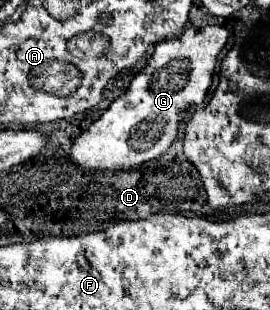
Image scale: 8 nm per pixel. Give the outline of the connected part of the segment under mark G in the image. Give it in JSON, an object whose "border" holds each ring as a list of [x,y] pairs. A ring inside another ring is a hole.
{"border":[[[223,26],[187,28],[179,38],[155,46],[143,70],[135,74],[129,88],[81,136],[75,138],[69,160],[83,170],[129,170],[159,158],[177,138],[179,124],[191,108],[205,102],[211,86],[215,60],[229,32]]]}

